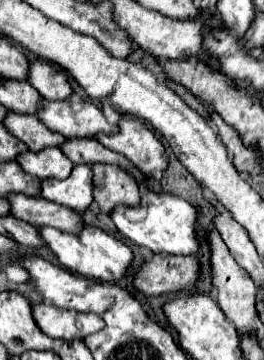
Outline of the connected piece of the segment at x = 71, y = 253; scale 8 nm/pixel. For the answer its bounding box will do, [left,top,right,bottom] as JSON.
[38,225,134,283]

